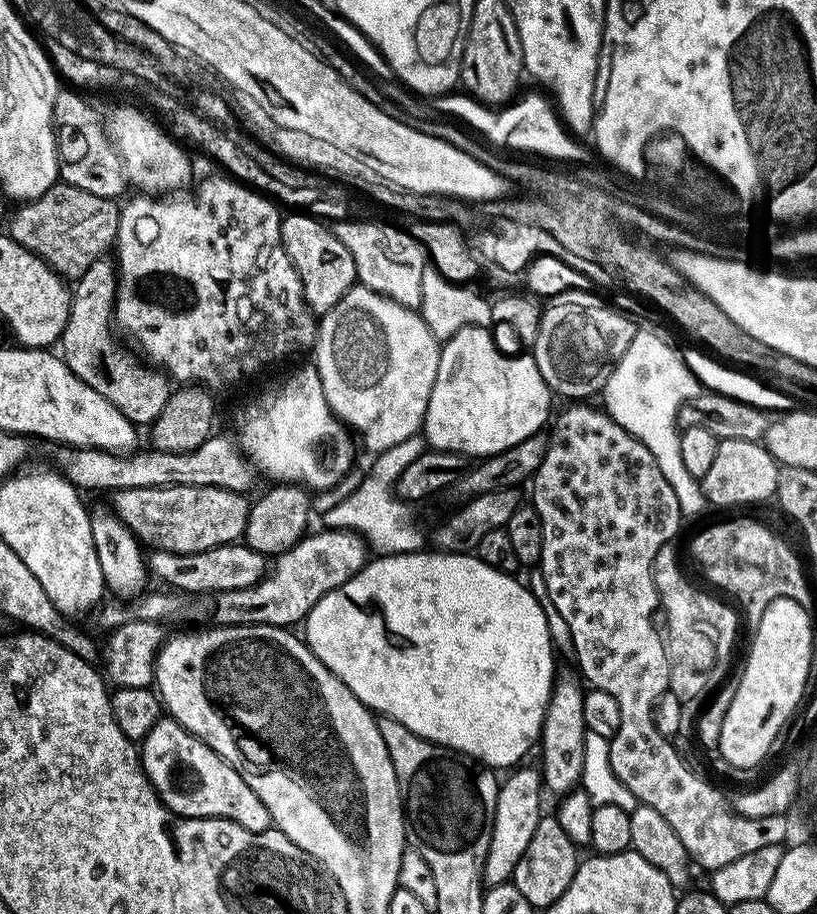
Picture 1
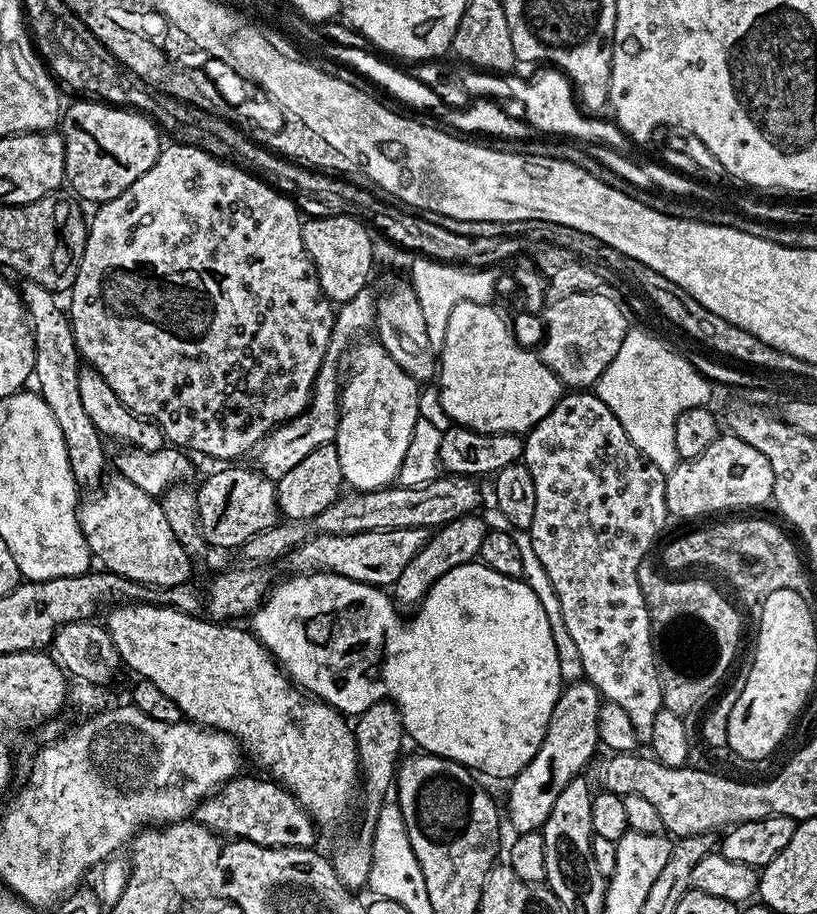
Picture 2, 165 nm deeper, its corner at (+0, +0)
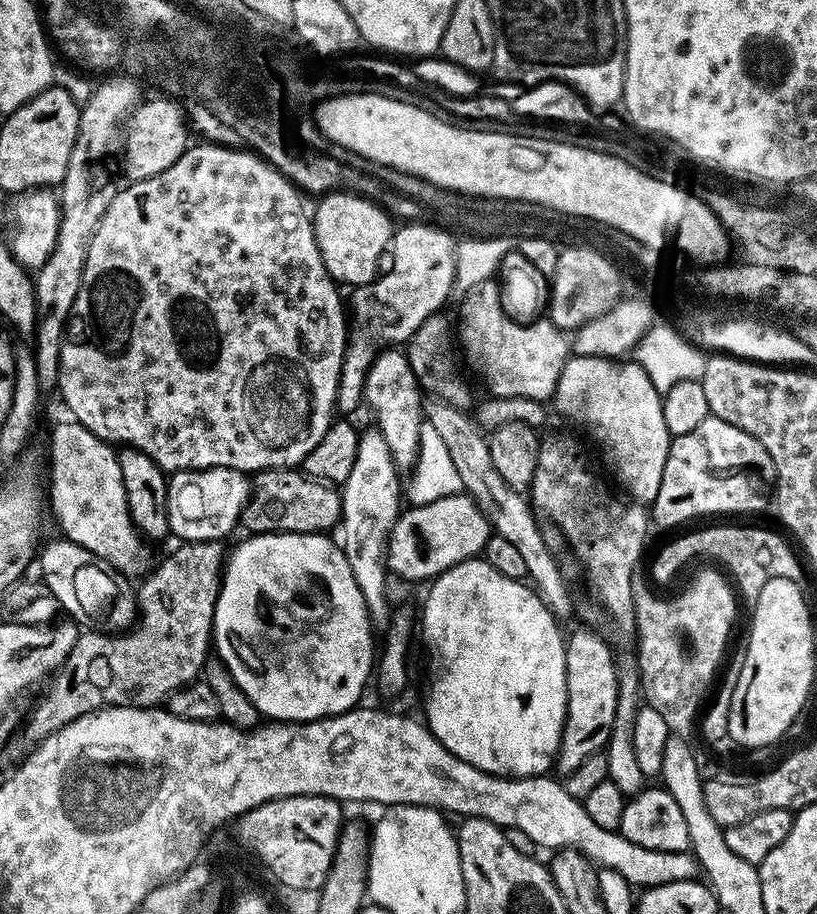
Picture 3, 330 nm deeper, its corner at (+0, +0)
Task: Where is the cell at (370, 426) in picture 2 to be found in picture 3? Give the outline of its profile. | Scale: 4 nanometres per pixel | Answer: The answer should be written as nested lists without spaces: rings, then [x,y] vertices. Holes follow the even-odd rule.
[[[375,438],[369,442],[361,442],[358,446],[358,454],[354,458],[354,470],[350,470],[350,478],[342,485],[342,499],[340,502],[340,514],[342,523],[339,525],[339,543],[346,554],[346,562],[350,562],[350,570],[354,574],[354,582],[358,582],[358,590],[362,592],[362,598],[366,604],[368,617],[372,619],[373,625],[377,629],[383,630],[388,627],[388,580],[390,573],[386,563],[388,555],[388,536],[392,533],[392,527],[396,524],[396,518],[402,511],[400,504],[400,492],[402,496],[402,480],[398,475],[398,469],[394,458],[390,454],[390,448],[386,446],[383,438]]]

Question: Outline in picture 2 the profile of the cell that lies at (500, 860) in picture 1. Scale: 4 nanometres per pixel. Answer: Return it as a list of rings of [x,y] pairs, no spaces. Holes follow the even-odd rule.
[[[580,678],[577,684],[572,684],[561,691],[560,697],[554,702],[554,710],[550,714],[550,722],[546,726],[546,734],[538,754],[530,758],[530,762],[521,772],[513,776],[508,788],[508,812],[506,808],[506,820],[516,827],[517,833],[534,832],[540,830],[546,822],[554,802],[558,799],[558,794],[562,794],[566,782],[581,775],[588,764],[588,759],[595,754],[596,748],[600,744],[600,735],[598,734],[598,712],[602,703],[602,697],[598,689],[588,683],[587,679]]]

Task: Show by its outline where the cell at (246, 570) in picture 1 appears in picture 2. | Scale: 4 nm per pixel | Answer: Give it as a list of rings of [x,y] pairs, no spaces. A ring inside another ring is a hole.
[[[112,474],[101,483],[98,490],[91,493],[88,501],[79,505],[80,529],[88,543],[88,549],[97,561],[101,560],[107,571],[118,574],[122,578],[130,578],[139,584],[151,584],[154,588],[169,588],[189,583],[193,578],[193,557],[182,550],[178,538],[174,538],[174,530],[170,530],[170,522],[166,522],[166,514],[162,514],[160,500],[146,494],[146,490],[138,490],[134,482],[125,476]]]

